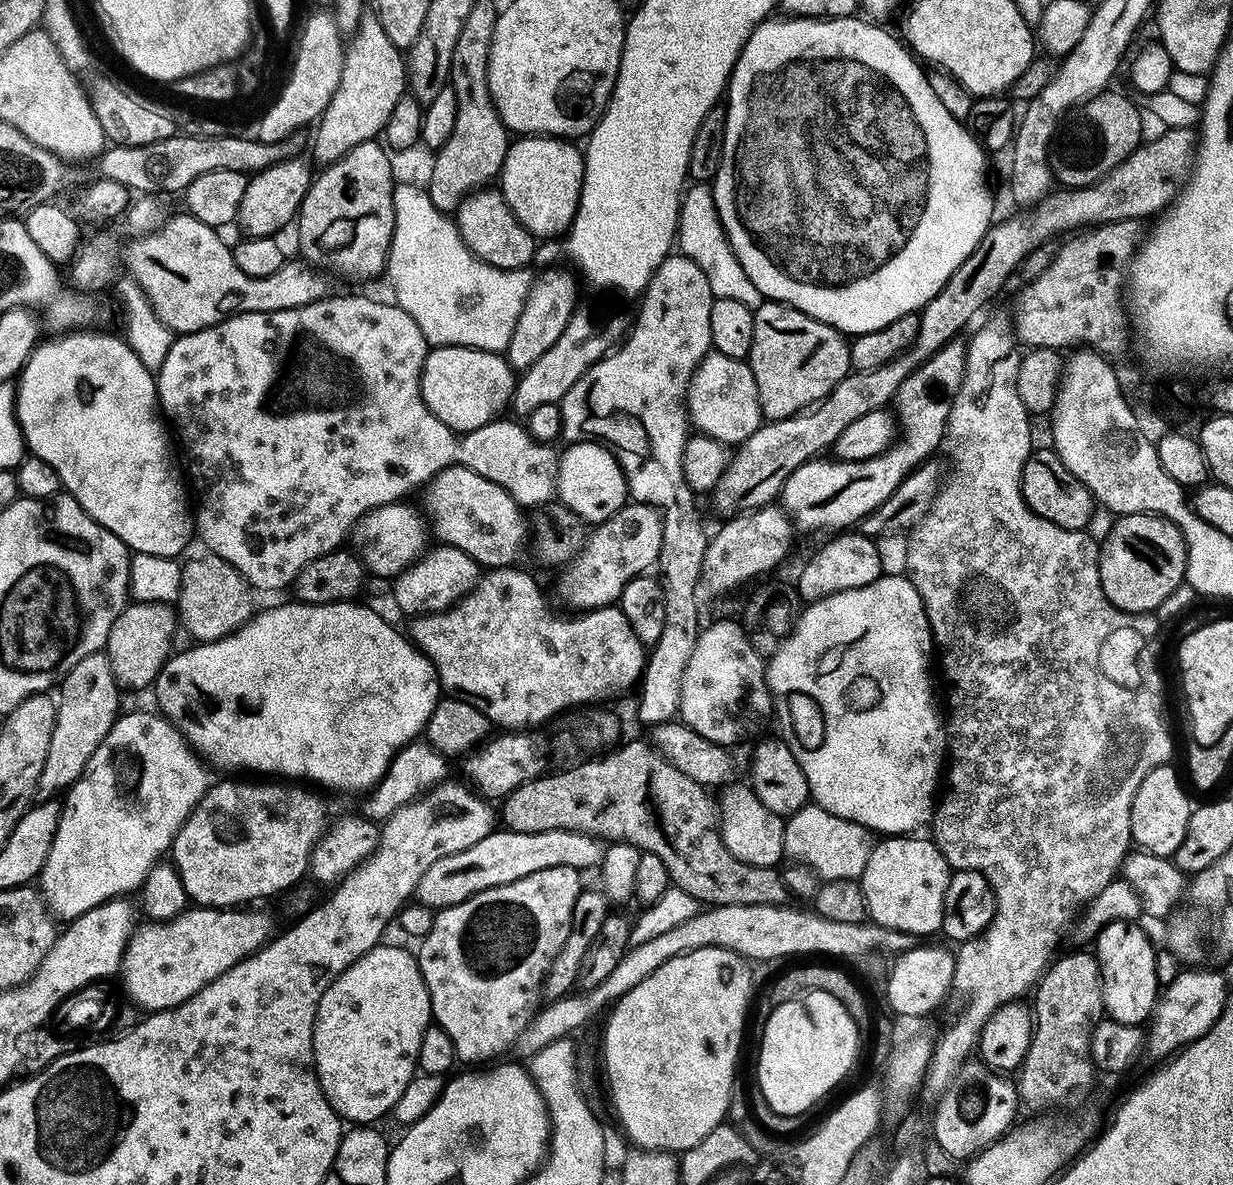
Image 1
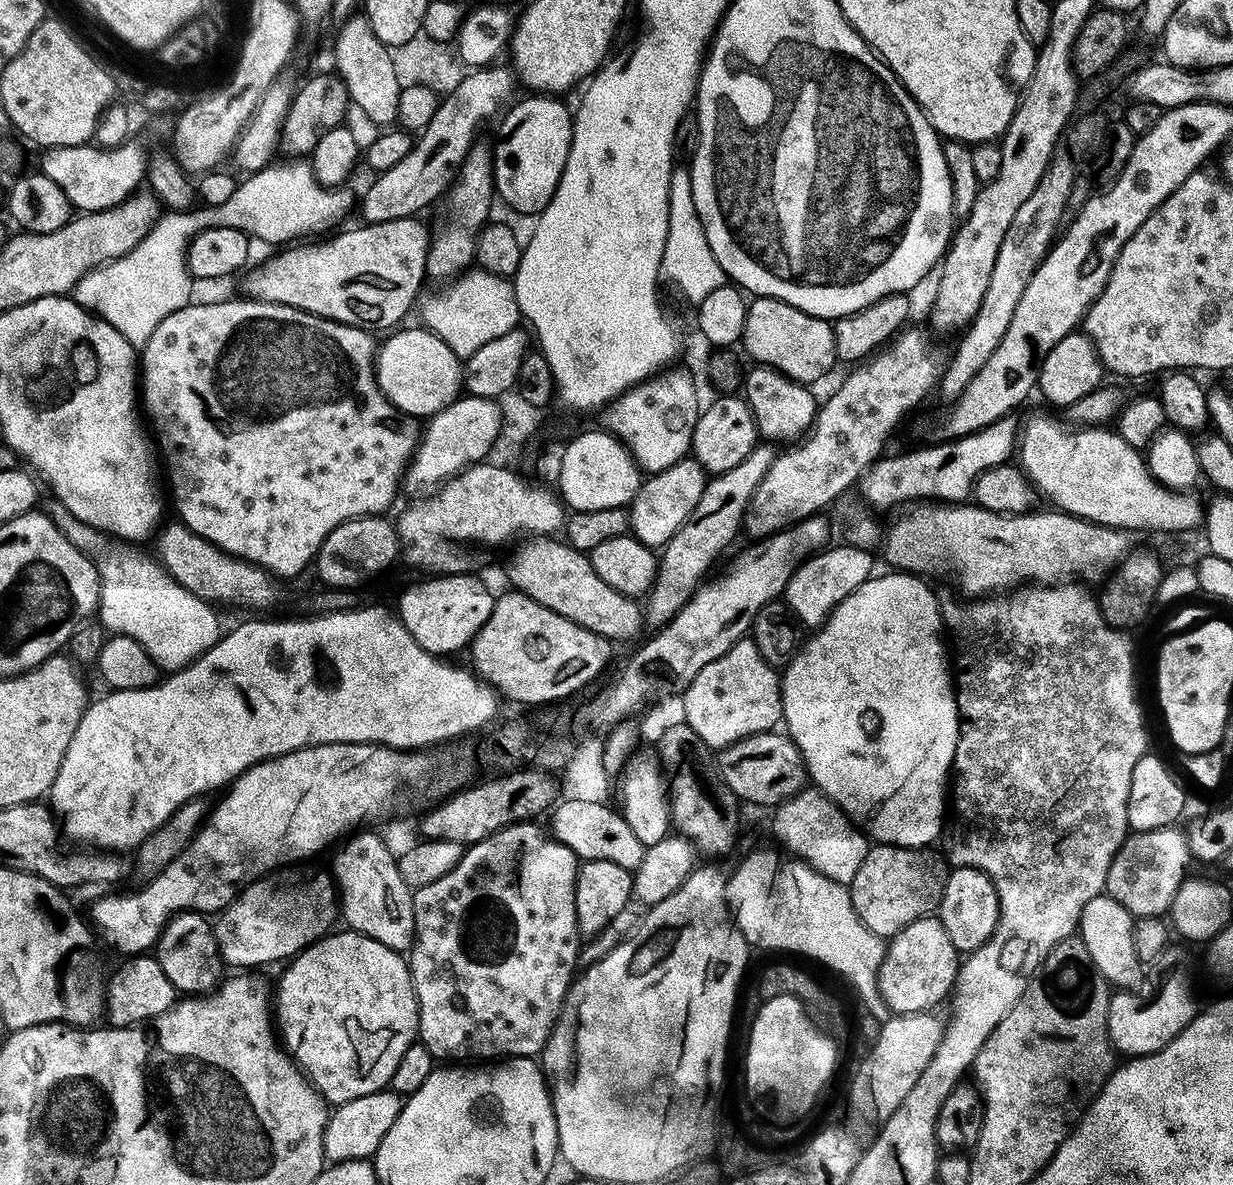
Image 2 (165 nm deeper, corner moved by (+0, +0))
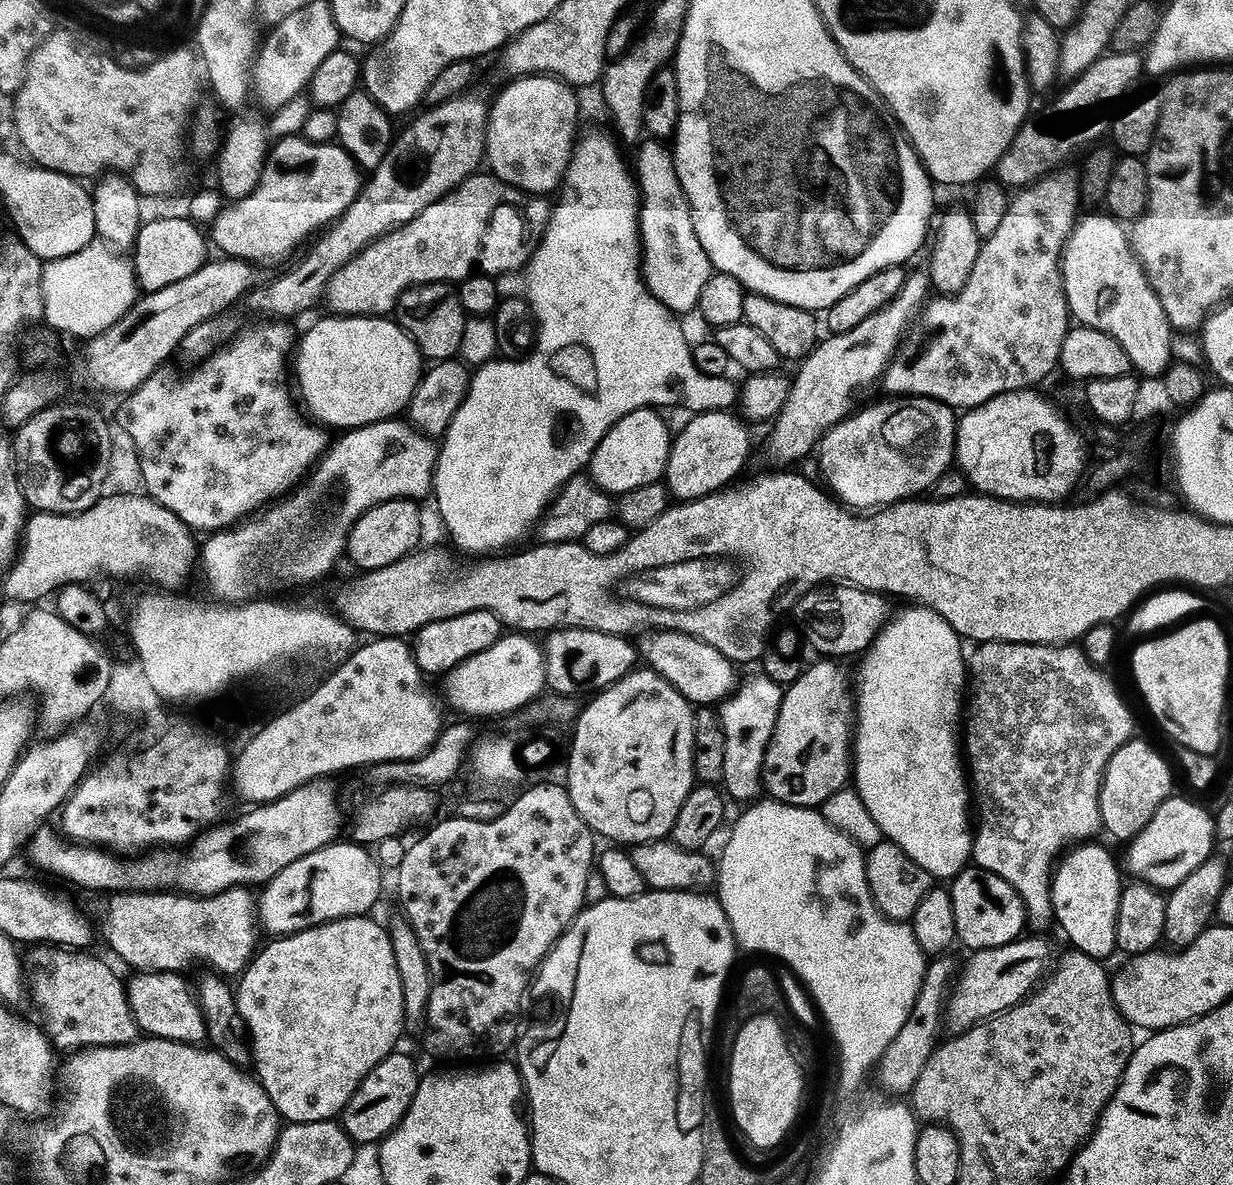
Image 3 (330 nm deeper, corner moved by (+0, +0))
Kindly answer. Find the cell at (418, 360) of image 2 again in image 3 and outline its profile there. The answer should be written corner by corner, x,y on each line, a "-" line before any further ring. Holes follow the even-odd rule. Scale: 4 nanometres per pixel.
327,315
314,321
294,348
296,384
307,415
317,425
340,428
336,430
399,417
422,375
416,343
395,319
388,320
392,318

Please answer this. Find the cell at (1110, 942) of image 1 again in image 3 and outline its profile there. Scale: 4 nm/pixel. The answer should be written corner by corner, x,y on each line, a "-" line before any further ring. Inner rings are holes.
1080,842
1071,850
1065,851
1059,857
1054,871
1051,873
1050,895
1052,897
1052,914
1055,923
1060,923
1062,931
1068,935
1068,940
1075,951
1082,954
1090,954
1095,960
1103,961
1112,951
1117,951
1116,923
1118,922
1118,910
1122,881
1120,872
1116,869
1116,860
1103,848
1099,842

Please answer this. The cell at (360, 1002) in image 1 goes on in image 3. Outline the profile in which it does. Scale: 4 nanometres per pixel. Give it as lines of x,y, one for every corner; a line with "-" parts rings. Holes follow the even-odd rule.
371,915
347,916
295,932
289,936
278,936
269,939
269,944
259,949
248,962
248,967
239,973
240,989
235,989
235,998
239,1019
243,1021
247,1035
250,1037
252,1064
254,1075
264,1087
264,1093
270,1098
277,1112
289,1124
305,1124
306,1122
322,1122
339,1117
344,1111
346,1102
354,1094
356,1087
397,1047
400,1032
404,1027
404,1003
402,1002
402,978
398,978
398,966
394,962
394,946
389,929
384,928

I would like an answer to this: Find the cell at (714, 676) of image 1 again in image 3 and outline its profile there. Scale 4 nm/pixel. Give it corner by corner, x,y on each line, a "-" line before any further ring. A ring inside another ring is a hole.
756,676
753,680
746,681
744,692
739,692
737,691
731,697
732,705
722,712
726,738
722,788
729,797
732,795
736,800
752,802
757,799
762,788
764,751
770,742
770,734
774,734
774,722
778,718
778,710
784,702
784,693
781,685
776,685
768,676
-
756,720
760,720
760,728
756,725

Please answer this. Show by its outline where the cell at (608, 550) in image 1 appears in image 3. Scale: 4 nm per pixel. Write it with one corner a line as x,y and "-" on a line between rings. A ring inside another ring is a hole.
731,411
698,412
680,433
673,435
663,483
677,501
691,502
731,485
748,460
748,432

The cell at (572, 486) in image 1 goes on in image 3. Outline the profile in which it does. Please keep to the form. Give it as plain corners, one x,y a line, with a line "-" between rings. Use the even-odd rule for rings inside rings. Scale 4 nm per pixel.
639,408
623,416
598,442
586,468
592,481
609,494
623,494
638,486
657,483
668,465
670,431
655,408

